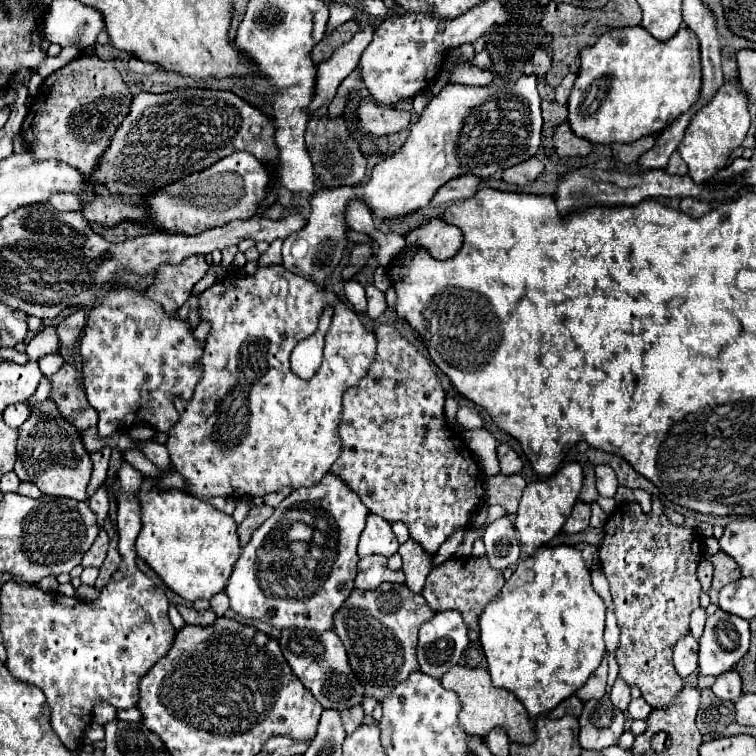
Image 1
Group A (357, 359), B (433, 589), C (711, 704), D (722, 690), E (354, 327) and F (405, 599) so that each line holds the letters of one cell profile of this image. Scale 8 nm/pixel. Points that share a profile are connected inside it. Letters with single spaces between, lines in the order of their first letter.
A E
B
C
D
F

